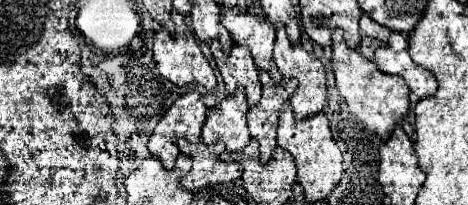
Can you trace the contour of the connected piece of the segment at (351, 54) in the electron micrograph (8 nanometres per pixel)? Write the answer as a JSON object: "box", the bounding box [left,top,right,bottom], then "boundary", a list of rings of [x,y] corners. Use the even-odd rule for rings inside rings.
{"box":[333,29,409,141],"boundary":[[[333,29],[333,71],[339,95],[347,101],[349,111],[357,117],[359,123],[363,123],[375,137],[381,137],[383,141],[393,133],[399,119],[405,119],[409,113],[409,89],[407,83],[401,77],[385,75],[377,69],[377,65],[343,41],[343,31]]]}

